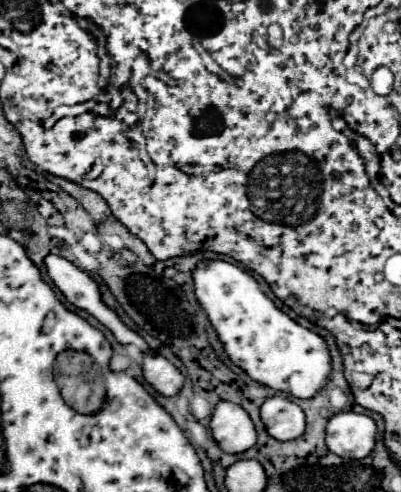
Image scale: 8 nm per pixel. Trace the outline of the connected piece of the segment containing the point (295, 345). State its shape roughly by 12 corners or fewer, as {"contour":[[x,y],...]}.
{"contour":[[226,260],[192,270],[226,356],[254,382],[312,398],[330,374],[302,328]]}

